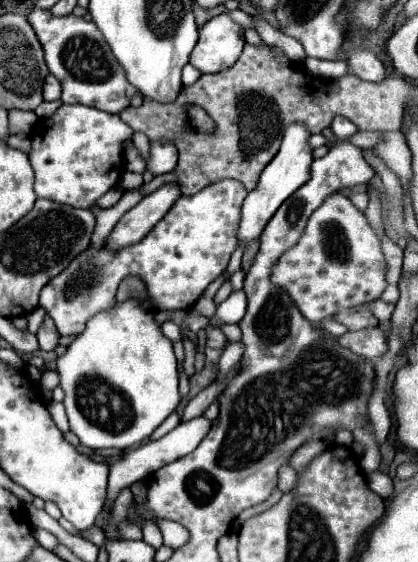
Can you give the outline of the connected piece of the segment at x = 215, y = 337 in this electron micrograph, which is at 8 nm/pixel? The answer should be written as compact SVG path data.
M206 328L206 346L210 348L220 348L224 350L228 346L228 338L220 328Z

